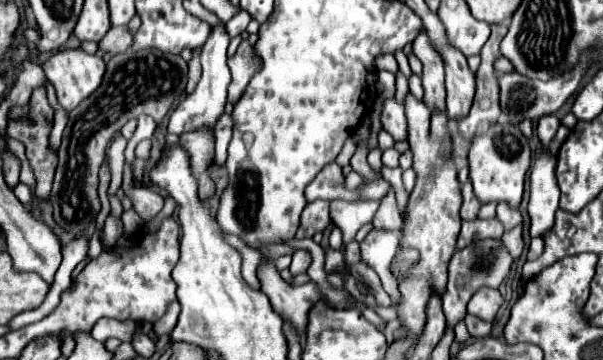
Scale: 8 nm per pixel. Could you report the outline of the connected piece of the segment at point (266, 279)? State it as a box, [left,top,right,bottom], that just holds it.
[258,259,320,333]

